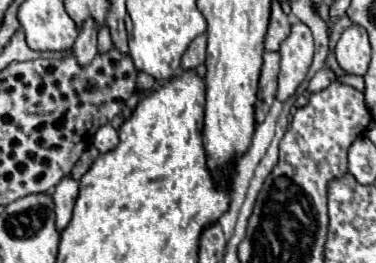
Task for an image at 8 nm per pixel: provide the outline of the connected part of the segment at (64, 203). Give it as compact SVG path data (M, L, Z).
M66 176L54 190L52 200L54 200L54 214L56 214L56 230L62 232L70 218L72 218L72 208L78 198L78 182Z

